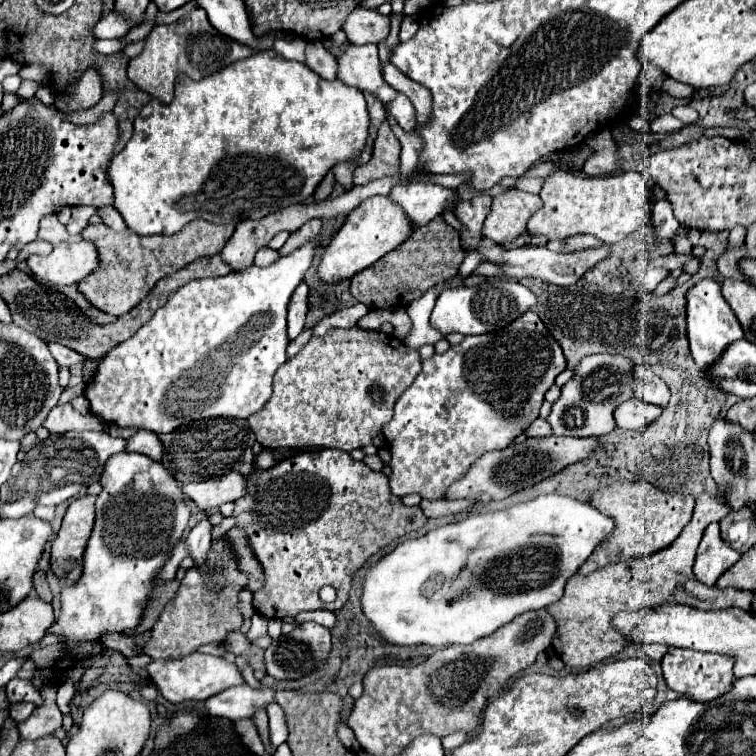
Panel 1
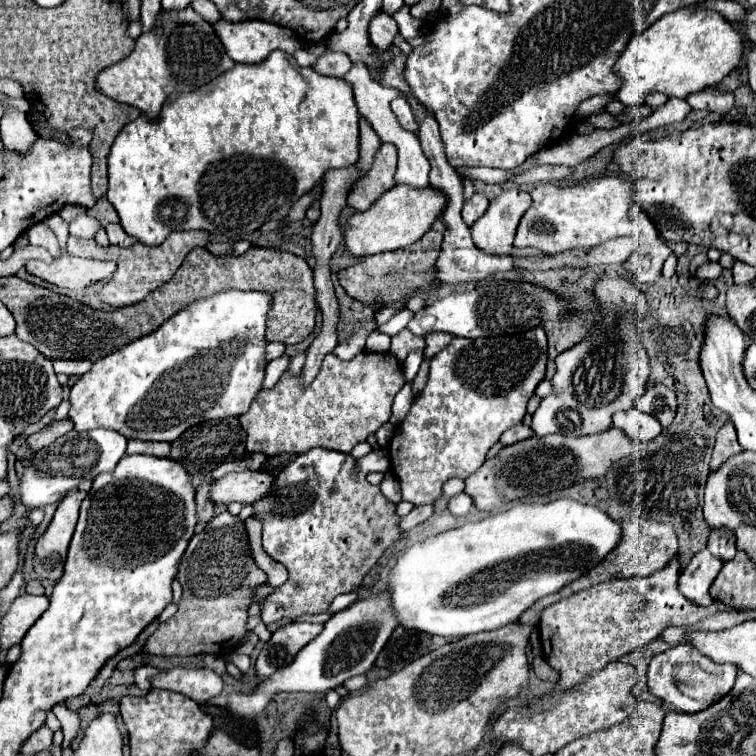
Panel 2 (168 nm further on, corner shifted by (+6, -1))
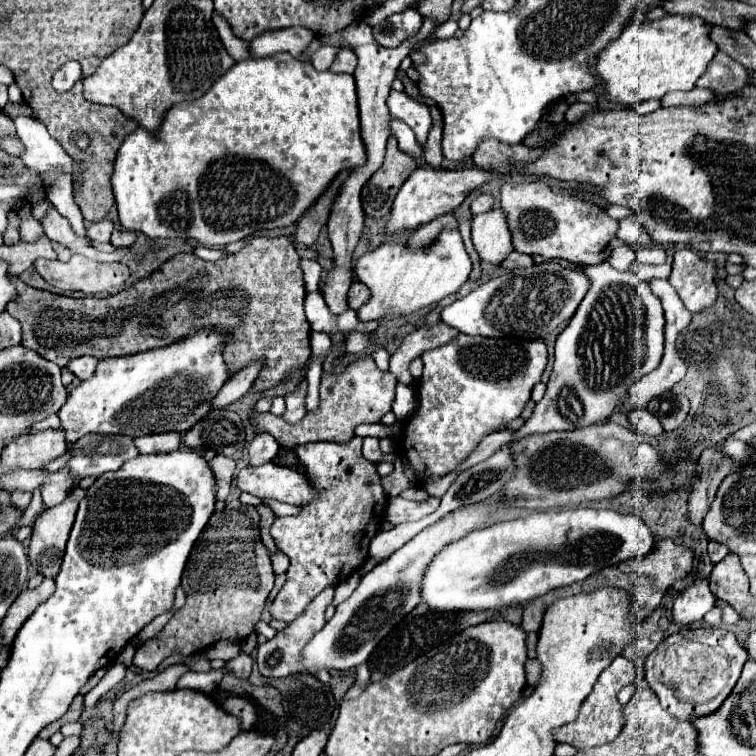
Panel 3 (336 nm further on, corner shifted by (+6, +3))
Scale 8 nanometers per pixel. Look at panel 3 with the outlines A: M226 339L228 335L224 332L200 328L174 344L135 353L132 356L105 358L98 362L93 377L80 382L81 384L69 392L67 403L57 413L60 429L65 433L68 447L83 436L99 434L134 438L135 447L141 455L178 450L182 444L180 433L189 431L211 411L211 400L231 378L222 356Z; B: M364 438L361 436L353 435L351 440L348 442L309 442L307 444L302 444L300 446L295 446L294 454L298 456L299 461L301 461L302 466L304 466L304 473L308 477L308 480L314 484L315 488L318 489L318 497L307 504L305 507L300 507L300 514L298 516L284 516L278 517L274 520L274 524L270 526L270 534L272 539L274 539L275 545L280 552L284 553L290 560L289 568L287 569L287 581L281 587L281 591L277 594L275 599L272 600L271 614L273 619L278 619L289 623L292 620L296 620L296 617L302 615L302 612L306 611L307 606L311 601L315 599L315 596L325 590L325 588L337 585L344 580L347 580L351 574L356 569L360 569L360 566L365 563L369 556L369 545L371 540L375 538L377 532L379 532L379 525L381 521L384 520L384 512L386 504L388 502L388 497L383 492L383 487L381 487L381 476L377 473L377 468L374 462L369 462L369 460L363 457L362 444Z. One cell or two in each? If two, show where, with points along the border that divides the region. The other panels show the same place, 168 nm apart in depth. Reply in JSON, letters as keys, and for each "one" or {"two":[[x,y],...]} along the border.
{"A":{"two":[[179,433],[168,431],[150,433],[134,438]]},"B":"one"}

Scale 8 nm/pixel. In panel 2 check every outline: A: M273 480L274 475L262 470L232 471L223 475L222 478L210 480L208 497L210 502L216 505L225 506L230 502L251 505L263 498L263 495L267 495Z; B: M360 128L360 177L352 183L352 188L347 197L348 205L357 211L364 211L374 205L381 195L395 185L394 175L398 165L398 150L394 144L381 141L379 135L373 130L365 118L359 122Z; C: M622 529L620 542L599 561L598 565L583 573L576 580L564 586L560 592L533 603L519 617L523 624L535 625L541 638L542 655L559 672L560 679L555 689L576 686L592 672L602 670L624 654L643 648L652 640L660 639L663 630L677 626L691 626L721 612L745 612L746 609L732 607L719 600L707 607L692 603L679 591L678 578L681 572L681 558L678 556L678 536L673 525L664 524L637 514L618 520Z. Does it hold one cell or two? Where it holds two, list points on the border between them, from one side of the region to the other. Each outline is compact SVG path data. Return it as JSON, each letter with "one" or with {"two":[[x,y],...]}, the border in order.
{"A":"one","B":{"two":[[382,141],[369,167],[361,177]]},"C":{"two":[[677,555],[649,575],[606,579],[561,597],[540,612],[537,627]]}}

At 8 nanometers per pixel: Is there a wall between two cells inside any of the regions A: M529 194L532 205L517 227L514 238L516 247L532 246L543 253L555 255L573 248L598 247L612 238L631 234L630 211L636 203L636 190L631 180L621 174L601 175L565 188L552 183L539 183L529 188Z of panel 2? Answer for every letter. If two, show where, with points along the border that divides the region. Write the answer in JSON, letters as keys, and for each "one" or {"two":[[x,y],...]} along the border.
{"A":"one"}

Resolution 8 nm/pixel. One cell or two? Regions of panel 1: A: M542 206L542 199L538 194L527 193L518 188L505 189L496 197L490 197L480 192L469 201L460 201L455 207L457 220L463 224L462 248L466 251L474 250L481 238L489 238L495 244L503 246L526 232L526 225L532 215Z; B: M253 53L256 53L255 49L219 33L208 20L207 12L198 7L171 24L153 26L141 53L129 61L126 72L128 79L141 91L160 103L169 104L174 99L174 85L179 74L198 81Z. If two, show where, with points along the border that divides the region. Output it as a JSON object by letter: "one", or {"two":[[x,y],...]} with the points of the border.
{"A":{"two":[[492,198],[490,211],[482,222],[482,237]]},"B":"one"}

